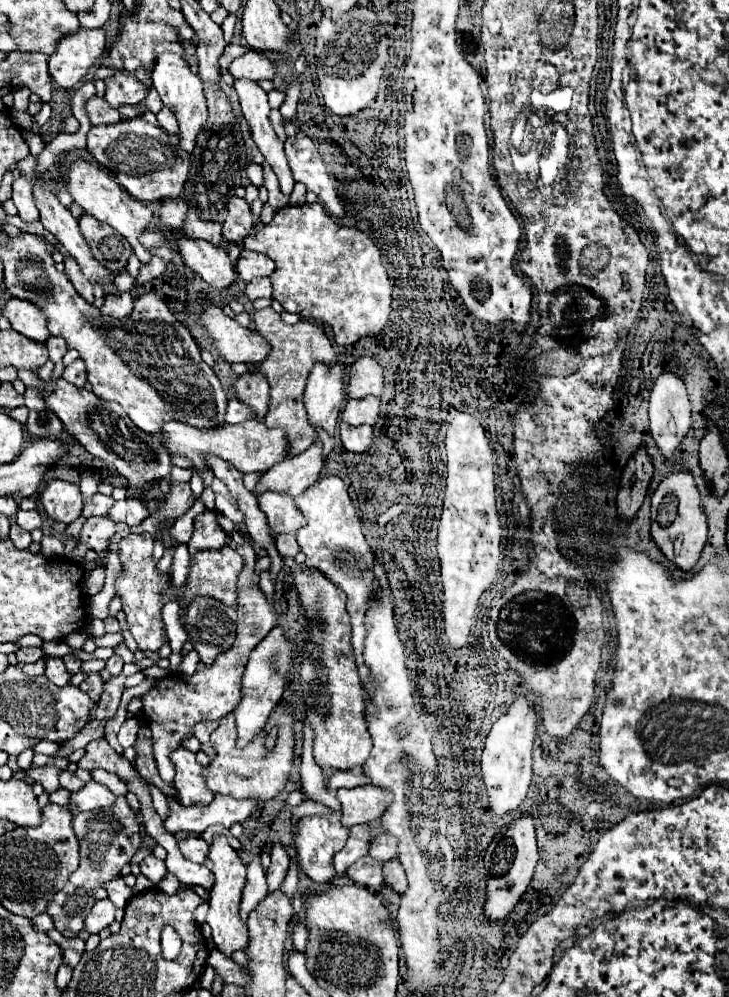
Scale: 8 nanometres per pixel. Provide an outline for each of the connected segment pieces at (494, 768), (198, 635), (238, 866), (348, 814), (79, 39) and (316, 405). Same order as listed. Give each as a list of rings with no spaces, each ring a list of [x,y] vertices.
[[[518,696],[512,702],[510,710],[494,722],[486,738],[480,766],[490,796],[490,808],[496,816],[518,810],[526,798],[532,780],[532,744],[536,740],[536,722],[538,714],[534,710],[534,704],[526,696]]]
[[[196,598],[186,608],[190,624],[190,640],[194,642],[200,660],[212,666],[216,656],[226,652],[236,638],[236,610],[214,598]]]
[[[224,836],[214,838],[210,852],[208,852],[208,858],[212,862],[212,872],[216,876],[216,882],[214,882],[214,888],[210,892],[210,902],[208,902],[210,910],[206,916],[206,924],[212,928],[212,938],[214,938],[216,948],[224,956],[230,958],[232,952],[244,950],[248,946],[248,930],[240,922],[240,896],[242,896],[242,890],[246,886],[246,866],[238,858],[236,850],[230,848],[230,844]]]
[[[360,786],[360,788],[340,788],[336,798],[342,804],[342,824],[356,826],[368,824],[380,818],[390,806],[390,790],[382,790],[380,786]]]
[[[80,28],[76,34],[62,38],[58,42],[56,54],[50,56],[50,74],[54,82],[70,90],[88,74],[90,66],[104,54],[106,38],[104,30],[84,30]]]
[[[318,362],[306,382],[304,406],[312,426],[320,426],[326,432],[334,432],[346,404],[346,382],[344,366],[340,362],[326,366]]]

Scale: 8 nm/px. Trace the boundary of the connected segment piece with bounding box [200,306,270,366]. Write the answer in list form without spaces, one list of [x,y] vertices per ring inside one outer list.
[[[210,306],[200,316],[204,328],[210,332],[214,346],[224,356],[226,362],[244,362],[256,366],[266,360],[270,344],[254,330],[240,326],[236,320],[228,318],[220,308]]]

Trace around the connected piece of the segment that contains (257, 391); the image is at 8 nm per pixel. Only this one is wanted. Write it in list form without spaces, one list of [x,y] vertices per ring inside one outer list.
[[[256,370],[246,372],[236,380],[234,388],[236,388],[238,400],[246,402],[258,414],[258,420],[262,420],[266,416],[266,410],[268,410],[268,382],[266,382],[266,376],[256,372]]]

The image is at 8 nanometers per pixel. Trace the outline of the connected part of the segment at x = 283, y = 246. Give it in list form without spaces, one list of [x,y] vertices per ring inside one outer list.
[[[304,204],[288,206],[276,212],[274,220],[250,234],[244,244],[246,250],[262,252],[276,262],[276,270],[270,276],[274,294],[272,298],[282,304],[286,312],[296,312],[302,318],[320,320],[332,326],[336,344],[348,346],[358,342],[364,336],[378,334],[392,312],[392,282],[382,264],[382,256],[374,242],[356,228],[346,228],[334,222],[334,218],[324,210],[322,204]]]

